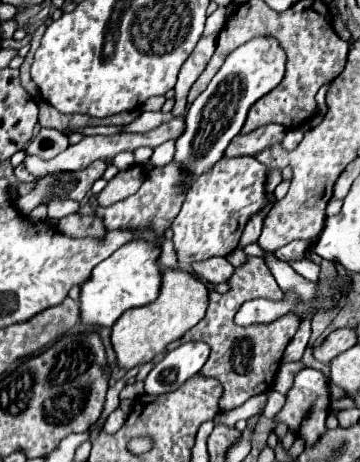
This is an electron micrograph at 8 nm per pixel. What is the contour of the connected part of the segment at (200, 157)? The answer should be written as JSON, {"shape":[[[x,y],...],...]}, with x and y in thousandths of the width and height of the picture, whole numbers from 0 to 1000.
{"shape":[[[717,78],[694,91],[644,108],[617,139],[611,156],[583,173],[578,190],[533,221],[517,242],[517,281],[489,303],[489,346],[511,355],[511,364],[544,390],[561,372],[606,351],[622,338],[622,325],[644,307],[644,299],[672,281],[683,264],[683,247],[706,221],[761,195],[794,152],[794,117],[767,82]]]}

